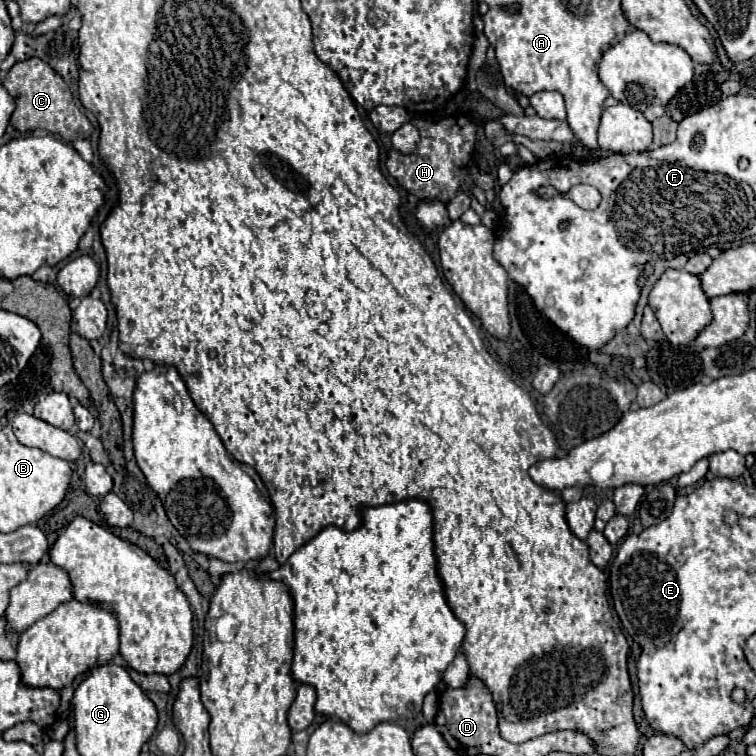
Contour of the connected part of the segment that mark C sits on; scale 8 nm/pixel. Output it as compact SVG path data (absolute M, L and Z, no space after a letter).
M29 58L17 62L3 81L4 87L10 95L15 96L16 108L11 116L11 124L19 132L35 132L45 130L49 134L59 136L65 142L75 142L79 138L91 136L91 122L87 120L85 112L81 114L81 106L75 102L69 86L65 80L41 58Z

